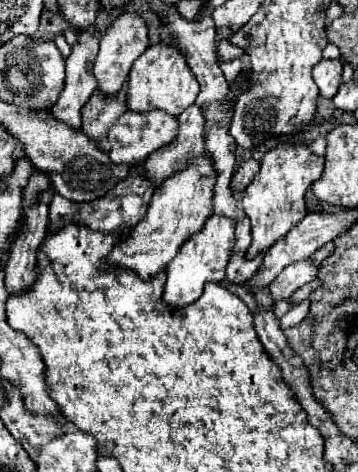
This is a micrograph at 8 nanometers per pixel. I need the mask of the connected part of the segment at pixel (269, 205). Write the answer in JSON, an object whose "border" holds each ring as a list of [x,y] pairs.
{"border":[[[278,145],[262,157],[258,177],[254,177],[254,181],[246,187],[242,197],[242,209],[252,221],[252,245],[248,247],[246,259],[270,249],[278,237],[284,237],[294,225],[298,225],[298,221],[302,221],[302,217],[306,217],[308,209],[304,195],[308,187],[322,175],[322,169],[324,157],[312,155],[306,145]]]}

